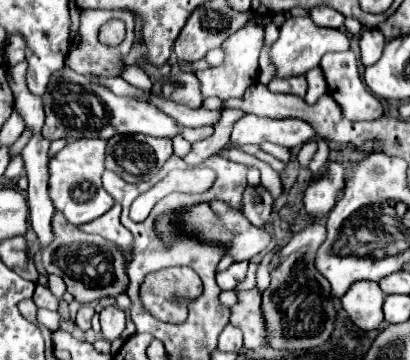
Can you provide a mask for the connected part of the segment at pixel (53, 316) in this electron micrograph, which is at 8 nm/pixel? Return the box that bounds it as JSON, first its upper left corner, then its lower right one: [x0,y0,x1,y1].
[38,310,60,330]

